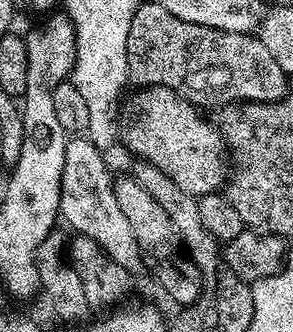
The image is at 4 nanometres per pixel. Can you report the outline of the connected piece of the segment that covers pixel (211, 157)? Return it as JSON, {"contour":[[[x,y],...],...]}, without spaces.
{"contour":[[[148,87],[141,92],[142,100],[138,103],[138,116],[130,128],[125,128],[124,143],[132,154],[143,163],[156,165],[160,173],[168,173],[184,193],[195,197],[217,192],[228,179],[228,152],[226,144],[222,141],[222,134],[217,126],[205,119],[203,112],[195,104],[191,103],[186,96],[179,91],[173,91],[167,87]]]}

